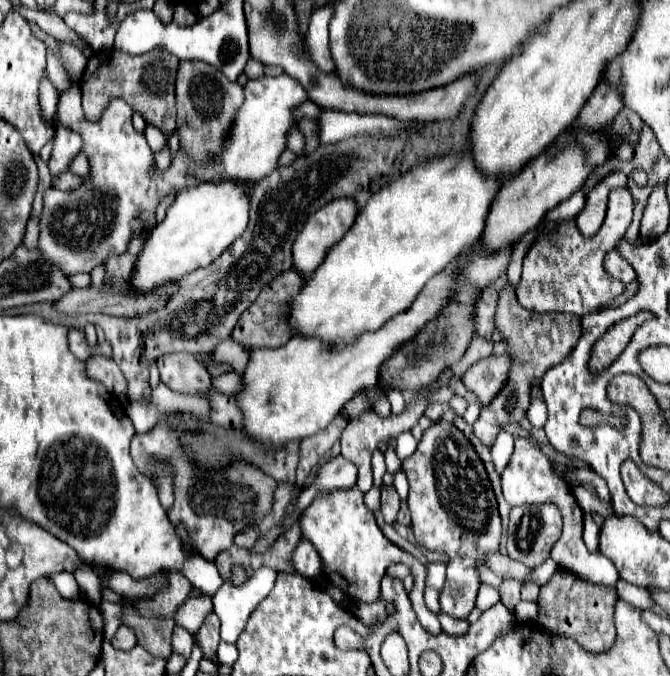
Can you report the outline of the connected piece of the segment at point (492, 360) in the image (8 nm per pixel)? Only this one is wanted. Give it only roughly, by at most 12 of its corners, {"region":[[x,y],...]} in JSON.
{"region":[[509,356],[477,360],[463,384],[487,404],[505,384]]}

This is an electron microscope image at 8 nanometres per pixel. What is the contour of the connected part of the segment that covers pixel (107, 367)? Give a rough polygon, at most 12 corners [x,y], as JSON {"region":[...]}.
{"region":[[91,356],[85,374],[111,394],[125,394],[125,378],[111,356]]}

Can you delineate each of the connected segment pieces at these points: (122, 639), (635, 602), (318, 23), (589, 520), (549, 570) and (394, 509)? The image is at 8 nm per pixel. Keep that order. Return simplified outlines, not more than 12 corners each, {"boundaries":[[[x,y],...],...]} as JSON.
{"boundaries":[[[119,626],[111,642],[117,650],[131,650],[137,644],[135,632]],[[616,583],[619,599],[647,609],[654,603],[648,589]],[[333,6],[311,14],[305,34],[307,56],[321,72],[335,72],[329,52]],[[585,512],[583,540],[589,552],[599,549],[600,527]],[[548,557],[541,566],[534,568],[531,581],[541,587],[558,570]],[[381,488],[381,514],[393,524],[399,512],[395,488]]]}

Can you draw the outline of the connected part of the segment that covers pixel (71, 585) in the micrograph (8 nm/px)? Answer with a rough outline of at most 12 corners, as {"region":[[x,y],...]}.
{"region":[[71,572],[49,576],[65,598],[81,598]]}

